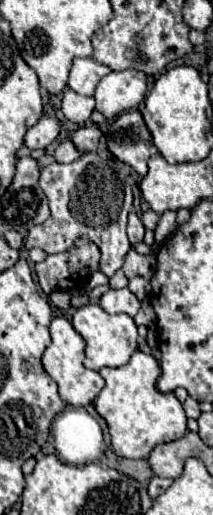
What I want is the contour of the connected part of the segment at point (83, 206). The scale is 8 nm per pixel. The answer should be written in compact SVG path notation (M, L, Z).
M97 152L81 154L75 162L69 164L53 162L41 168L39 186L43 188L49 200L51 216L43 224L33 226L27 232L25 248L27 250L41 248L47 254L59 254L59 252L69 252L79 238L89 240L101 252L99 270L107 278L111 278L123 266L125 254L131 250L125 232L127 212L133 202L131 188L117 178L113 168L107 162L103 162L97 156Z

